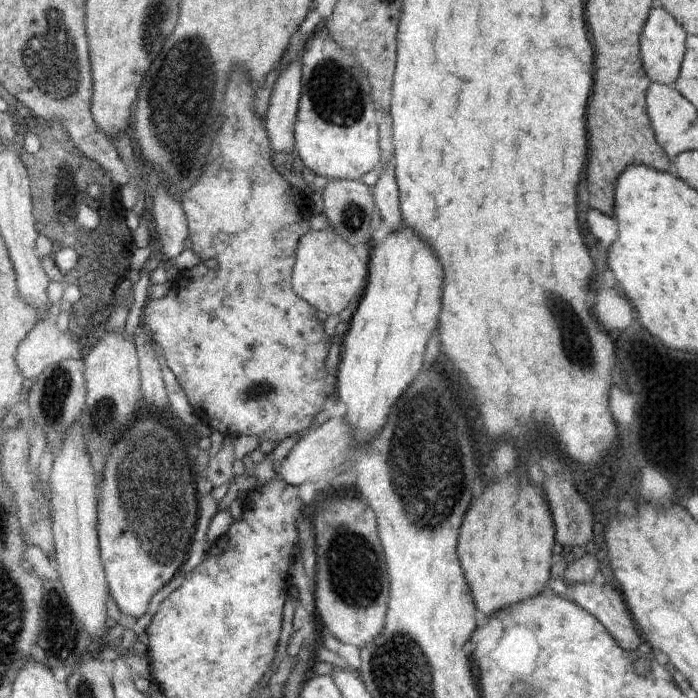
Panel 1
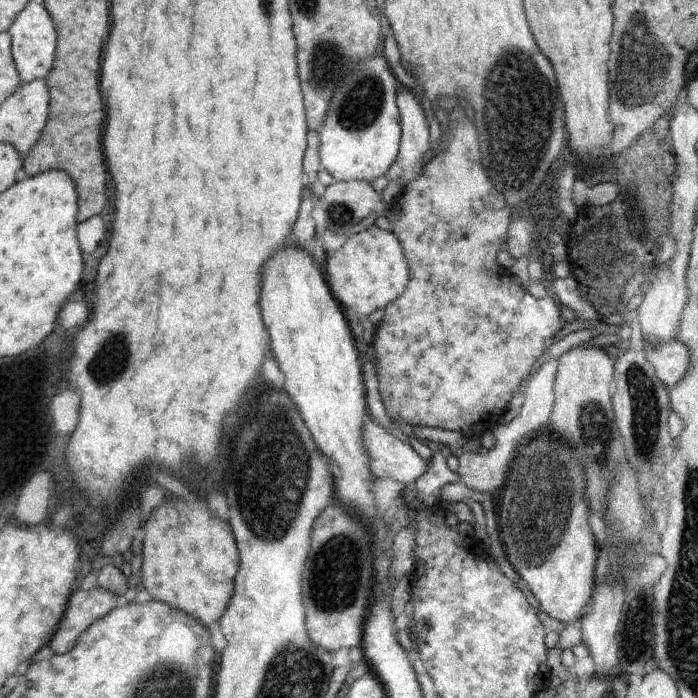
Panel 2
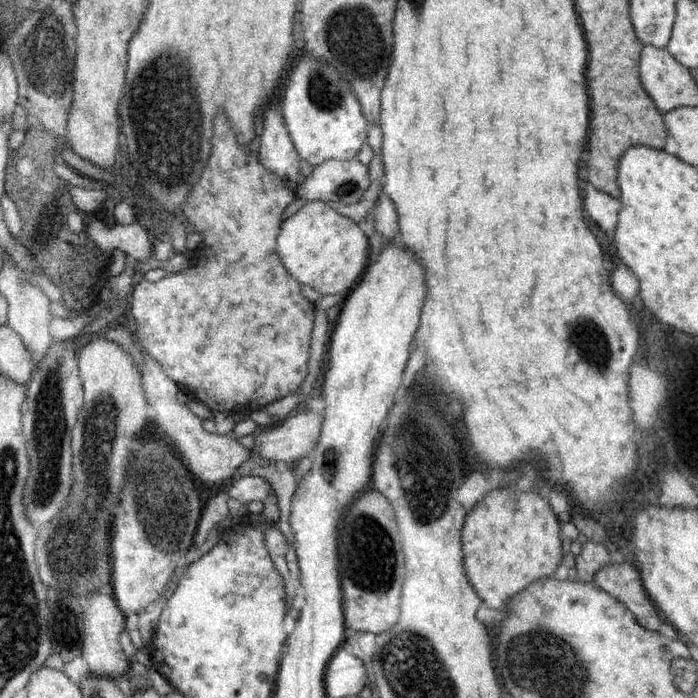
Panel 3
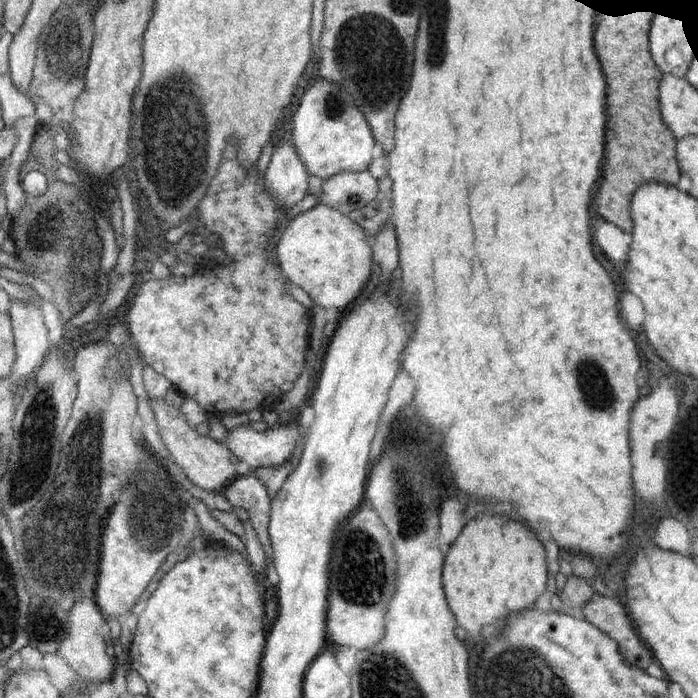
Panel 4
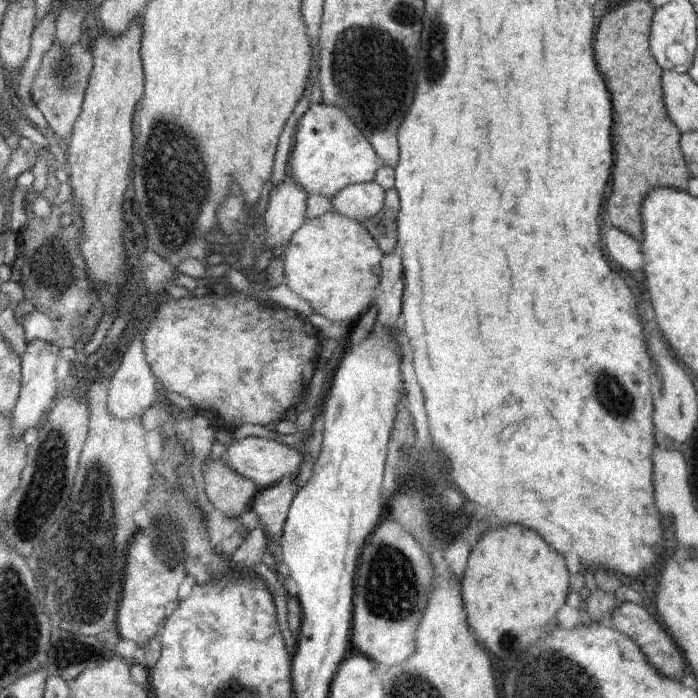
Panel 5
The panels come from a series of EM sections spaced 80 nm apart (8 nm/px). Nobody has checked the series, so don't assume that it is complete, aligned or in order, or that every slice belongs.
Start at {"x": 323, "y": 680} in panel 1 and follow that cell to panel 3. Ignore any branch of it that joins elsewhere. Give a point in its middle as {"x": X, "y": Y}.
{"x": 347, "y": 676}

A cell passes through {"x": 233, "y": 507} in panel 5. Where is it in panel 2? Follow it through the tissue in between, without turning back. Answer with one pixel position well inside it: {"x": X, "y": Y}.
{"x": 483, "y": 472}

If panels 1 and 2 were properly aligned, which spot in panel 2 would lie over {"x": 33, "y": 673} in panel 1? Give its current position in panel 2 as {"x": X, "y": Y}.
{"x": 664, "y": 673}

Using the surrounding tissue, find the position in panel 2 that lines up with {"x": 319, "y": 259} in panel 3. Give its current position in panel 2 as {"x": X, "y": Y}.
{"x": 370, "y": 280}

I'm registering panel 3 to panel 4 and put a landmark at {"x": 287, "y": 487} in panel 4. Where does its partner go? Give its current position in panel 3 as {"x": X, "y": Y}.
{"x": 301, "y": 481}

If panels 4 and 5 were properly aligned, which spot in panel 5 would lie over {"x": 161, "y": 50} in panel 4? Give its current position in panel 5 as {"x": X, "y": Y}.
{"x": 160, "y": 69}

